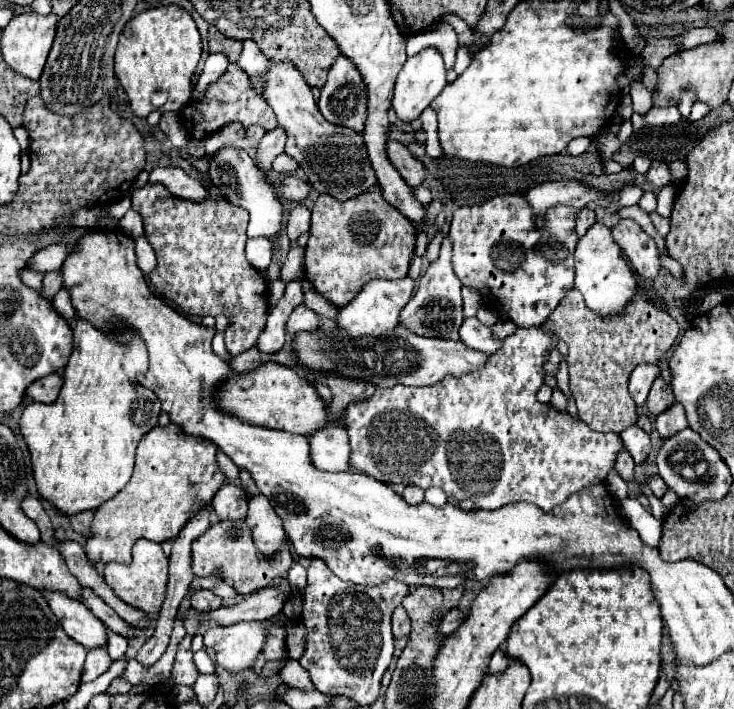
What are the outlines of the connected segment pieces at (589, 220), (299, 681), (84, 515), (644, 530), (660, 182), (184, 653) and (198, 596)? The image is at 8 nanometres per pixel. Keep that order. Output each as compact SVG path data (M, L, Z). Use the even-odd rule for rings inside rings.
M589 206L581 208L579 214L577 214L577 226L575 226L577 236L581 238L587 232L587 228L593 226L593 224L595 224L595 212L593 212L593 208L589 208Z
M289 658L289 660L283 664L283 668L279 670L279 678L281 678L281 682L285 682L289 688L303 690L303 692L315 690L313 682L311 682L311 678L309 678L309 674L307 674L307 670L305 670L297 660L293 660L293 658Z
M89 510L89 512L79 512L77 516L67 516L67 520L69 520L69 524L73 526L75 532L87 536L87 534L91 532L91 530L89 530L89 524L91 524L91 520L93 520L93 510Z
M633 498L623 500L621 510L623 510L623 516L629 520L629 524L635 526L641 540L645 540L649 546L657 548L659 536L661 536L661 520L657 520L649 510L645 510L641 506L639 500L633 500Z
M657 160L651 162L651 168L649 168L649 172L645 174L645 178L647 178L647 182L649 182L651 186L655 186L655 188L661 188L661 186L665 186L665 184L671 182L671 174L669 174L667 164L657 162Z
M185 636L177 646L175 656L175 670L171 671L171 678L175 684L192 686L197 679L197 670L193 664L193 652L191 652L191 636Z
M203 588L193 590L189 600L191 600L191 606L197 610L215 610L221 606L221 598L211 590L203 590Z

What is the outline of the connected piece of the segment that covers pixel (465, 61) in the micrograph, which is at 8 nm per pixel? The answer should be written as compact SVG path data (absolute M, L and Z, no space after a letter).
M459 46L459 50L457 50L457 60L455 60L455 72L457 74L461 74L467 66L469 66L469 62L471 62L471 52L469 52L469 46Z

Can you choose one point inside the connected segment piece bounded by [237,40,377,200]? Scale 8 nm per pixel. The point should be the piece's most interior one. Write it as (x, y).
(334, 159)

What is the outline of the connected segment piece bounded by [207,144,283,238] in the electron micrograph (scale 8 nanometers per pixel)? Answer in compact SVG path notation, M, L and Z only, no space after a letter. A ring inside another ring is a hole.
M231 144L219 148L215 154L209 156L207 178L209 178L209 184L213 190L219 190L231 204L241 206L249 212L249 216L251 216L249 230L247 230L249 238L255 238L255 236L273 238L279 232L283 208L277 200L277 192L273 190L269 180L257 170L257 166L255 166L253 158L247 154L247 150L231 146Z

